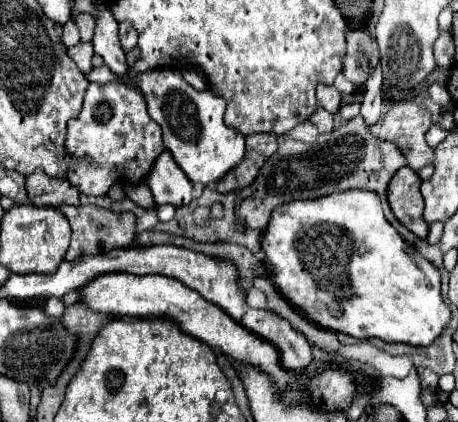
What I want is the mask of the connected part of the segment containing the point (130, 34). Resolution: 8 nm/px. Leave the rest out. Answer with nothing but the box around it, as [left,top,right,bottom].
[119,23,137,51]

